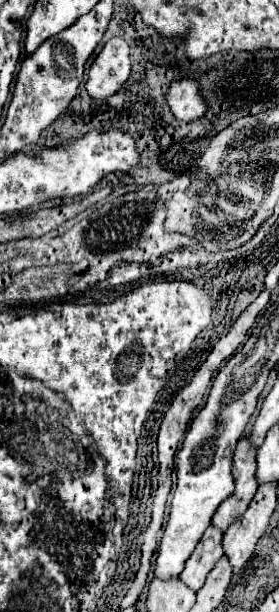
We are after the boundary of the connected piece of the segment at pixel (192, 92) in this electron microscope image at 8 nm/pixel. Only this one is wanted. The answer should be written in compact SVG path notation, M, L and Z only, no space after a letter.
M192 80L172 82L166 98L178 120L190 122L204 116L206 112L206 102L200 94L200 88Z

